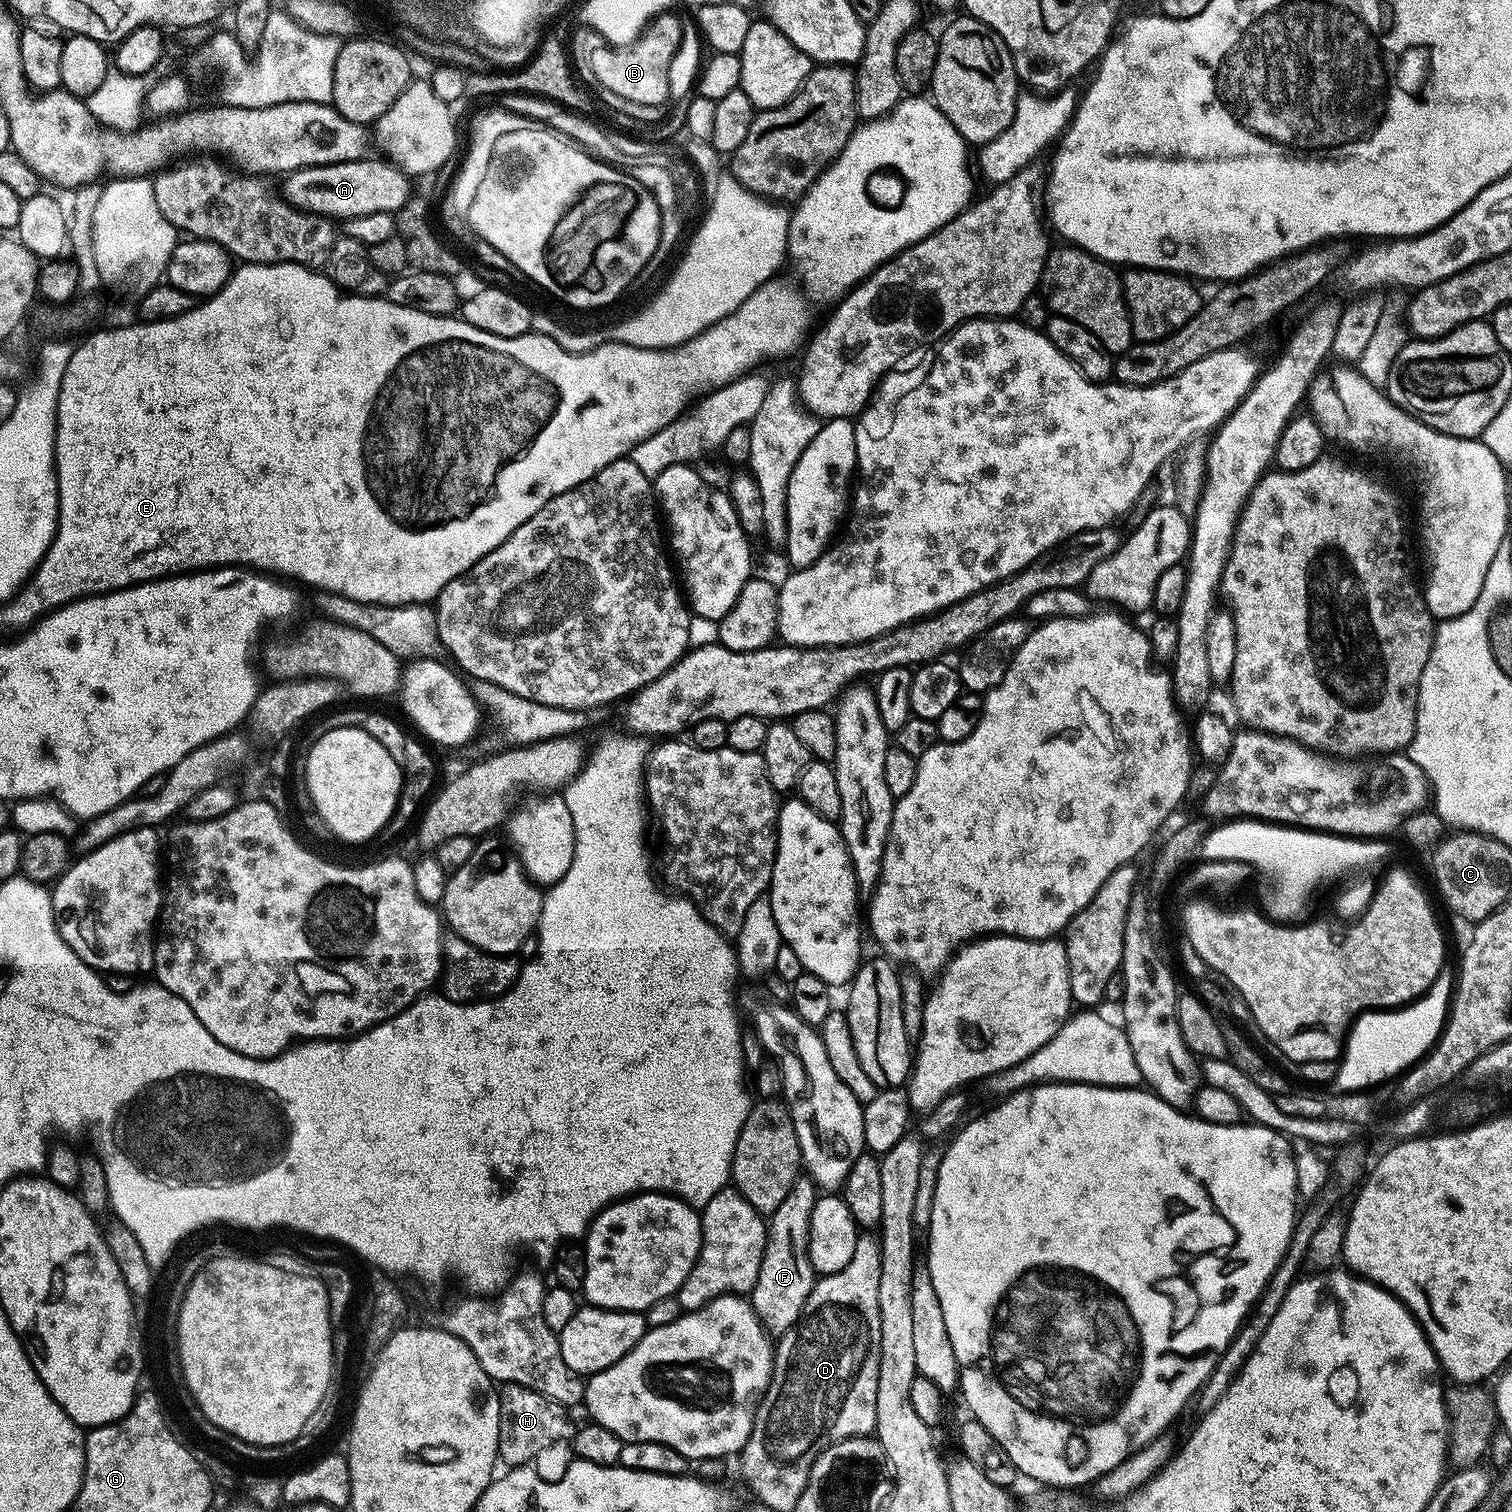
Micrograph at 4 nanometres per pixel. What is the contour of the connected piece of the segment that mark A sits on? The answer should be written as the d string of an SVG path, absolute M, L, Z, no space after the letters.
M368 159L310 166L289 172L283 177L283 199L301 212L313 212L340 222L379 212L395 214L410 197L409 177L387 159Z

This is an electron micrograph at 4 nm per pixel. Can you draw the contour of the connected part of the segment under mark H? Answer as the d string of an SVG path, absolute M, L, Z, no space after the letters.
M501 1383L500 1421L498 1422L498 1460L508 1468L532 1464L535 1456L555 1446L559 1440L571 1441L577 1425L568 1417L569 1409L556 1400L546 1398L537 1388Z

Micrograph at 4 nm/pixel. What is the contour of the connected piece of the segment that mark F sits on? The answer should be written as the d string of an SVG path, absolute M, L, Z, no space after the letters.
M798 1179L790 1194L786 1194L782 1206L771 1212L766 1220L768 1237L750 1303L764 1331L772 1338L783 1336L799 1322L806 1298L812 1292L814 1273L812 1263L808 1261L808 1226L817 1195L818 1189L811 1179Z

